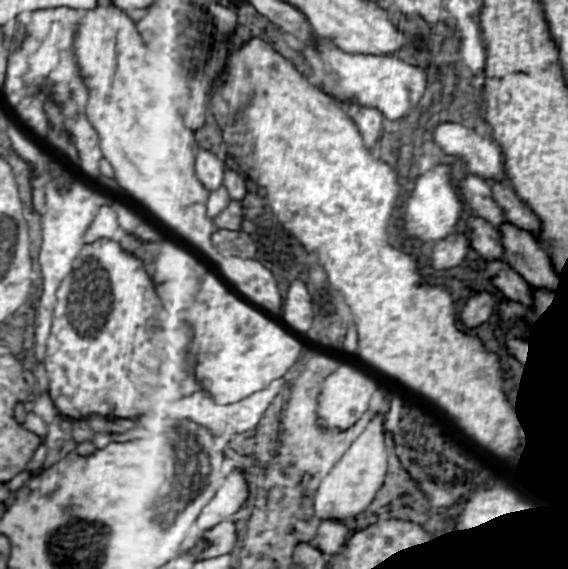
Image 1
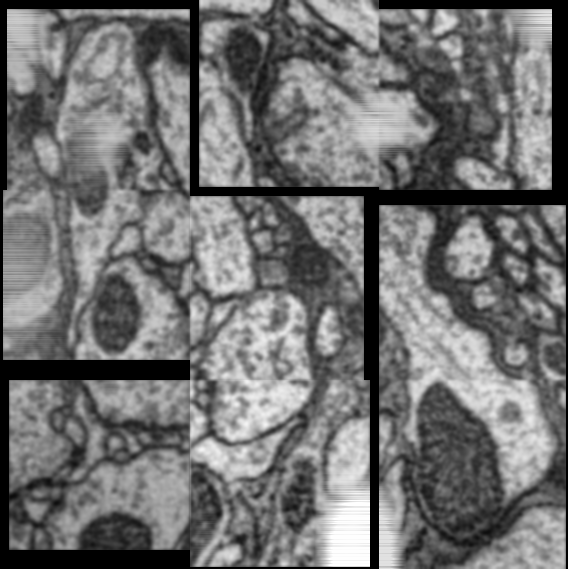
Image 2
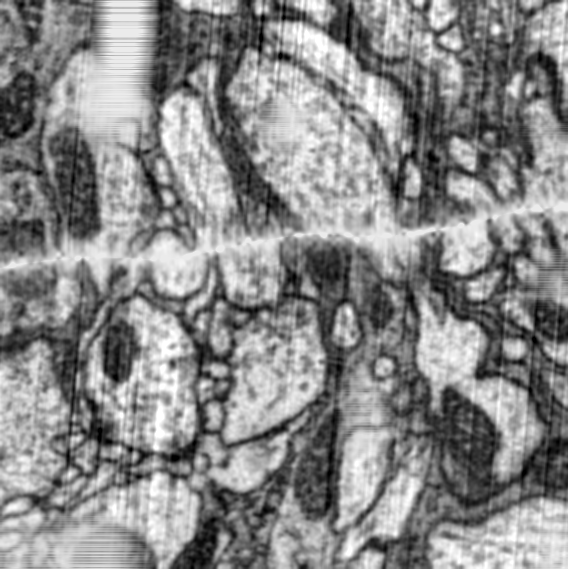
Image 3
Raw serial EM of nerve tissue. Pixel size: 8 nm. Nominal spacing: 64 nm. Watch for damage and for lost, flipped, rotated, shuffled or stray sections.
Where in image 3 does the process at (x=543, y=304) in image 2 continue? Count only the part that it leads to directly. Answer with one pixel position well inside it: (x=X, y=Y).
(x=529, y=274)

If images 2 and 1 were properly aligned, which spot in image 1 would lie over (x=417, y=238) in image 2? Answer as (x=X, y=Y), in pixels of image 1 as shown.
(x=369, y=205)

